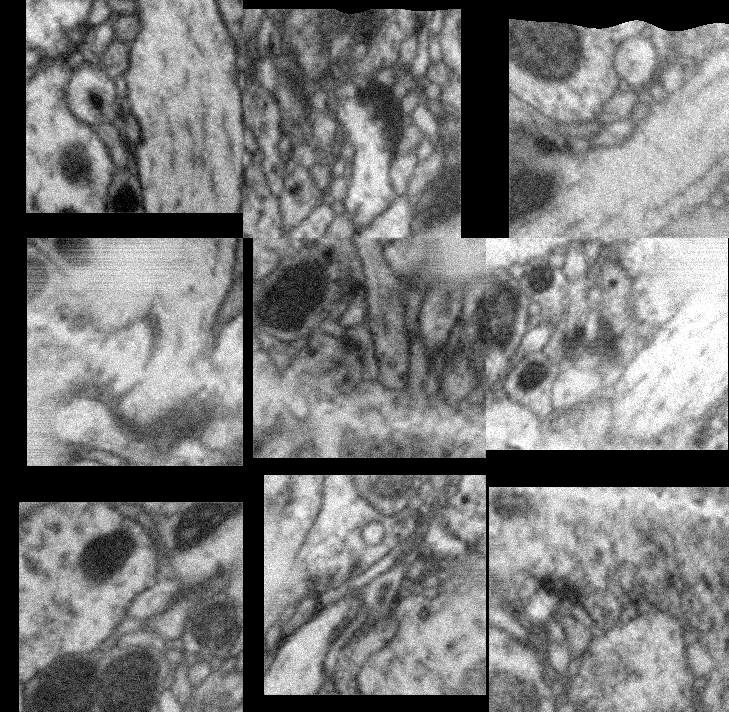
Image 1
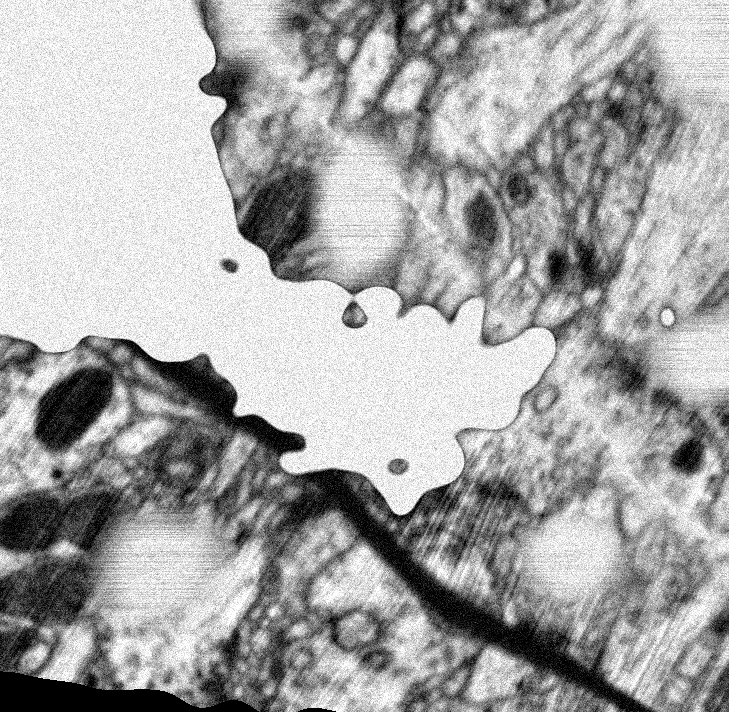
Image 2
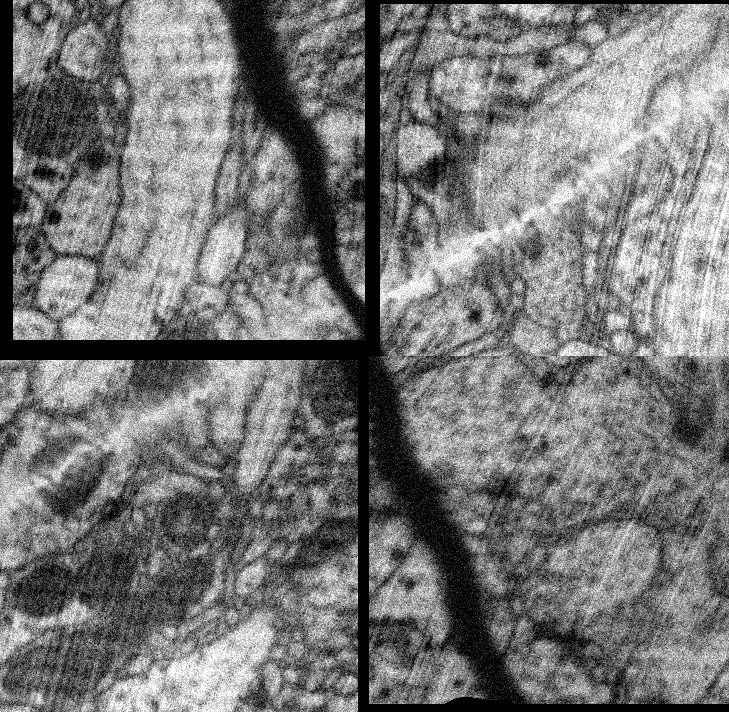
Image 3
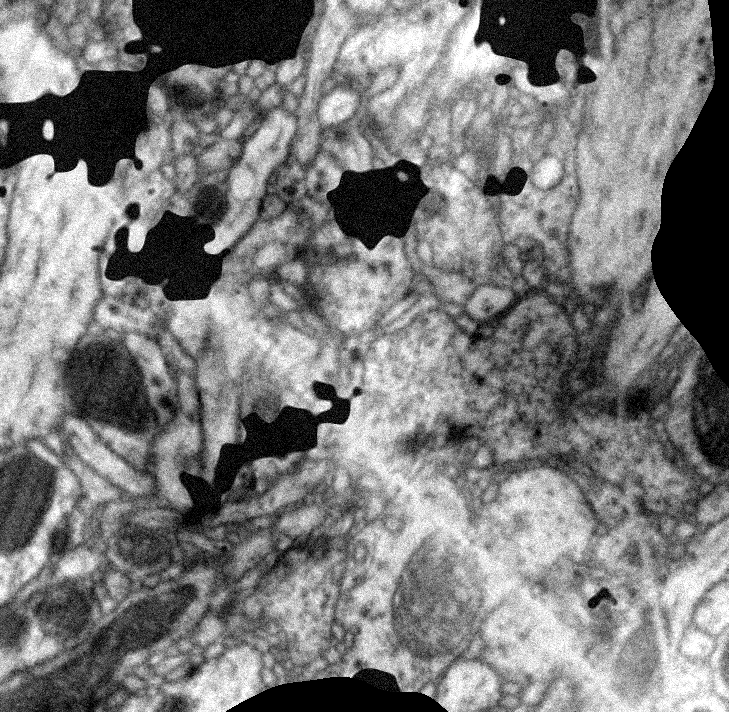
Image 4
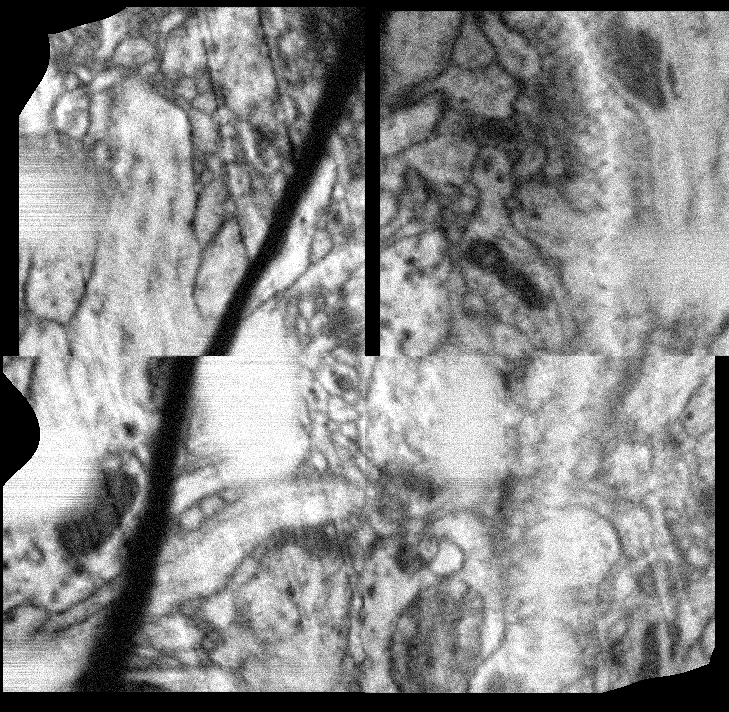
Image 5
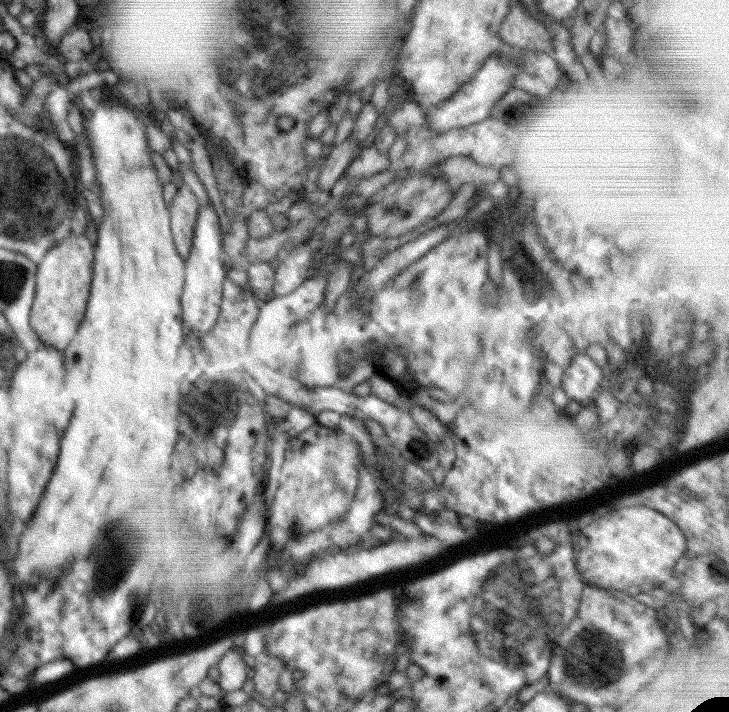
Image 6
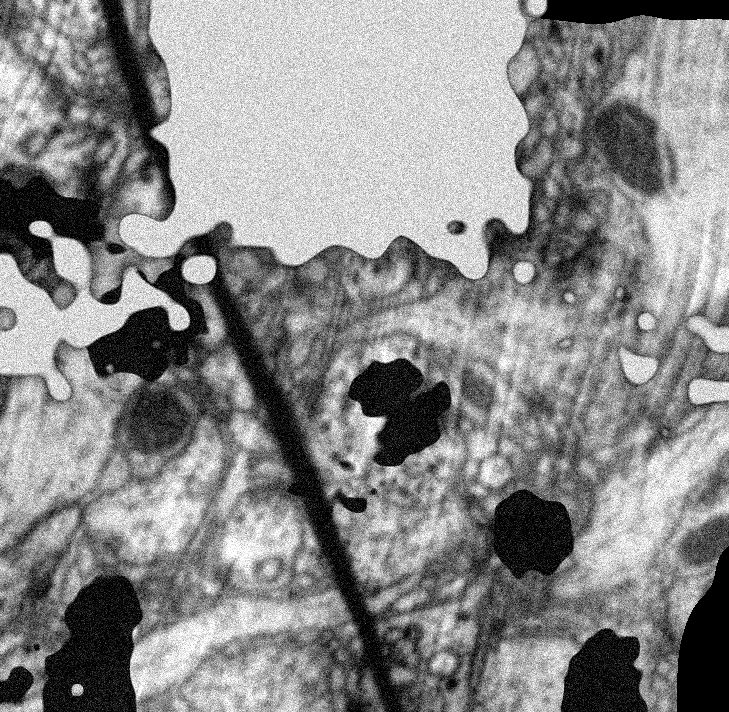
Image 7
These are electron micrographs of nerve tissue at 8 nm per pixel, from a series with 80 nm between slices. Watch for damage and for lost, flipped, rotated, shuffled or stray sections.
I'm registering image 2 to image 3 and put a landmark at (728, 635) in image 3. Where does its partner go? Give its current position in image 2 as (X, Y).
(694, 607)

